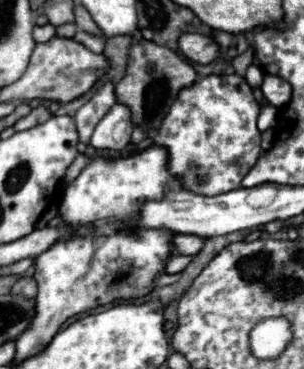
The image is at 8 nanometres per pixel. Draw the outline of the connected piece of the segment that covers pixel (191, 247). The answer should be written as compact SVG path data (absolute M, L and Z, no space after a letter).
M175 235L173 239L173 251L179 255L195 255L203 249L207 237L199 235Z

